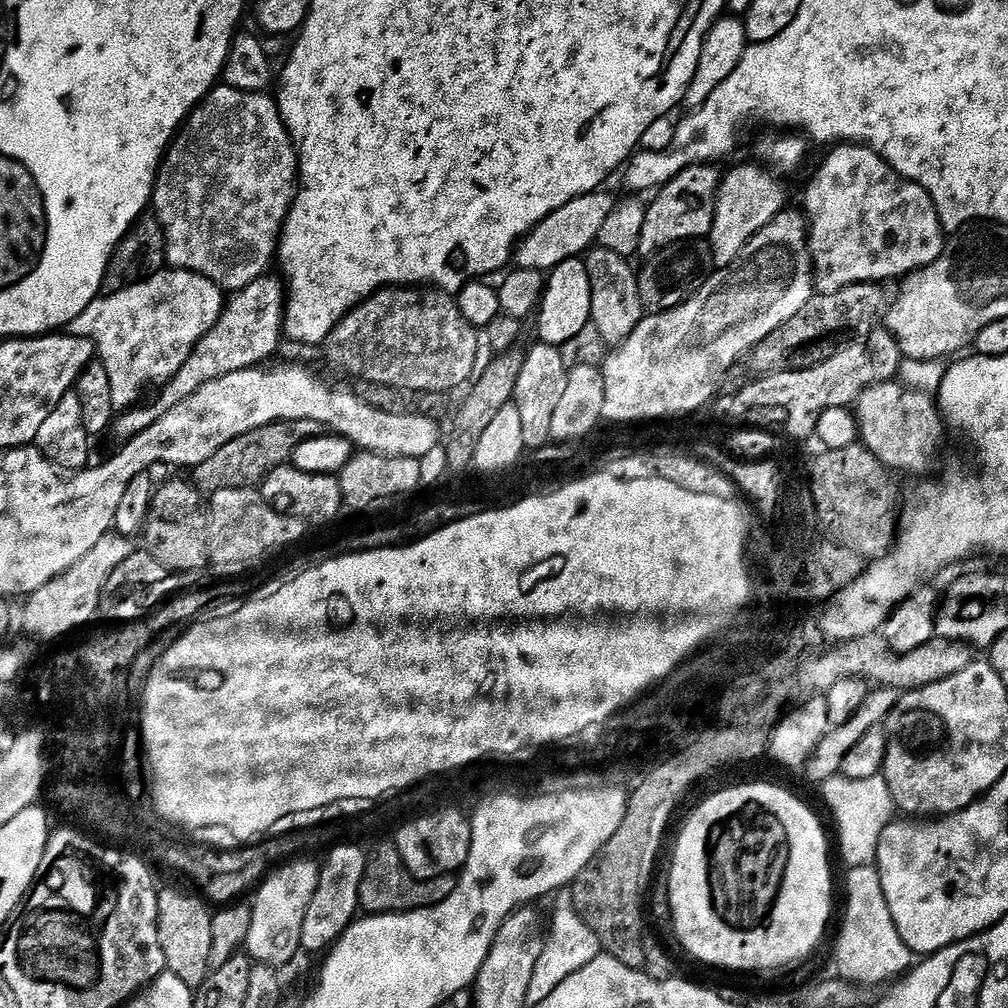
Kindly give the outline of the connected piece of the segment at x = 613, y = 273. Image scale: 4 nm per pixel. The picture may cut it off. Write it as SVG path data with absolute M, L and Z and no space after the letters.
M596 246L584 258L587 273L590 275L590 306L592 307L591 323L598 328L599 334L608 346L618 346L634 334L638 322L646 313L642 298L638 294L637 269L628 265L629 261L614 250Z

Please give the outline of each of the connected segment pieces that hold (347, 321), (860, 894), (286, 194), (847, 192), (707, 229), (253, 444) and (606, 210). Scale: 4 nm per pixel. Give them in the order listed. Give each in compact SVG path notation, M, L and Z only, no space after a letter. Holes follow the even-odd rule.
M389 286L381 288L346 313L328 335L326 349L329 358L338 367L356 376L357 381L378 382L382 386L394 386L407 392L448 394L459 384L467 385L477 371L476 355L480 352L480 340L476 336L479 336L477 329L462 318L455 299L449 293L431 286Z
M871 867L847 869L848 905L844 908L844 925L836 940L836 968L848 983L857 986L864 984L884 984L903 977L913 967L914 954L902 942L898 926L890 914L886 894L882 890L880 869Z
M226 84L226 90L221 90L219 86L213 88L200 101L200 105L188 114L188 118L184 121L180 131L176 133L172 143L168 145L160 171L156 173L150 204L153 209L156 207L154 216L162 229L167 263L173 269L196 272L200 276L210 278L228 294L250 286L250 282L254 282L269 271L268 263L271 260L273 263L274 257L277 255L280 231L284 228L284 220L288 217L288 209L292 206L297 187L298 157L296 155L296 145L293 138L288 134L288 125L284 123L282 109L275 99L263 91L244 92L242 89L231 88L228 84ZM215 94L222 94L222 98L216 100Z
M844 142L833 147L829 152L832 153L821 162L820 169L813 174L812 181L809 182L808 189L804 192L804 205L802 205L808 221L808 250L812 254L814 288L817 293L840 291L843 287L856 283L892 282L895 276L905 278L911 275L912 272L917 272L919 268L930 266L944 253L946 233L942 225L940 225L940 219L930 194L926 194L926 190L922 190L922 186L918 186L913 180L907 180L904 176L900 176L877 152L873 152L871 148L865 145Z
M711 163L686 168L652 196L652 204L650 200L646 207L646 218L642 222L641 257L653 256L663 248L669 248L671 244L696 242L710 236L722 179L722 172L718 168Z
M280 420L276 424L267 424L261 428L250 430L222 446L206 458L194 470L194 483L201 493L211 494L218 490L234 490L235 488L251 488L263 484L264 479L275 468L285 467L291 461L294 450L306 438L311 436L323 436L326 429L322 422L310 422L309 420Z
M605 190L587 192L585 196L566 202L554 214L547 216L538 227L533 228L521 239L514 249L516 268L529 268L542 273L549 273L562 262L583 257L599 241L602 225L616 209L617 201Z

